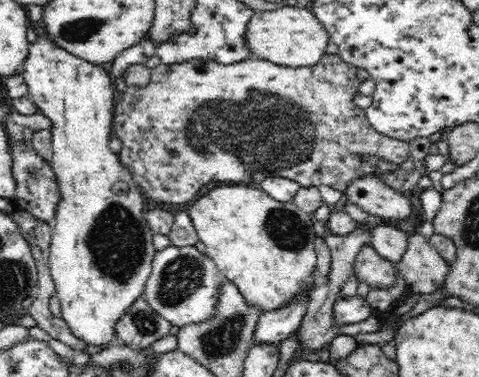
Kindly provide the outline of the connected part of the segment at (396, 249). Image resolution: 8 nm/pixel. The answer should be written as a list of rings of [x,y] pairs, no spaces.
[[[372,226],[370,244],[379,256],[396,264],[407,250],[409,234],[396,226]]]

